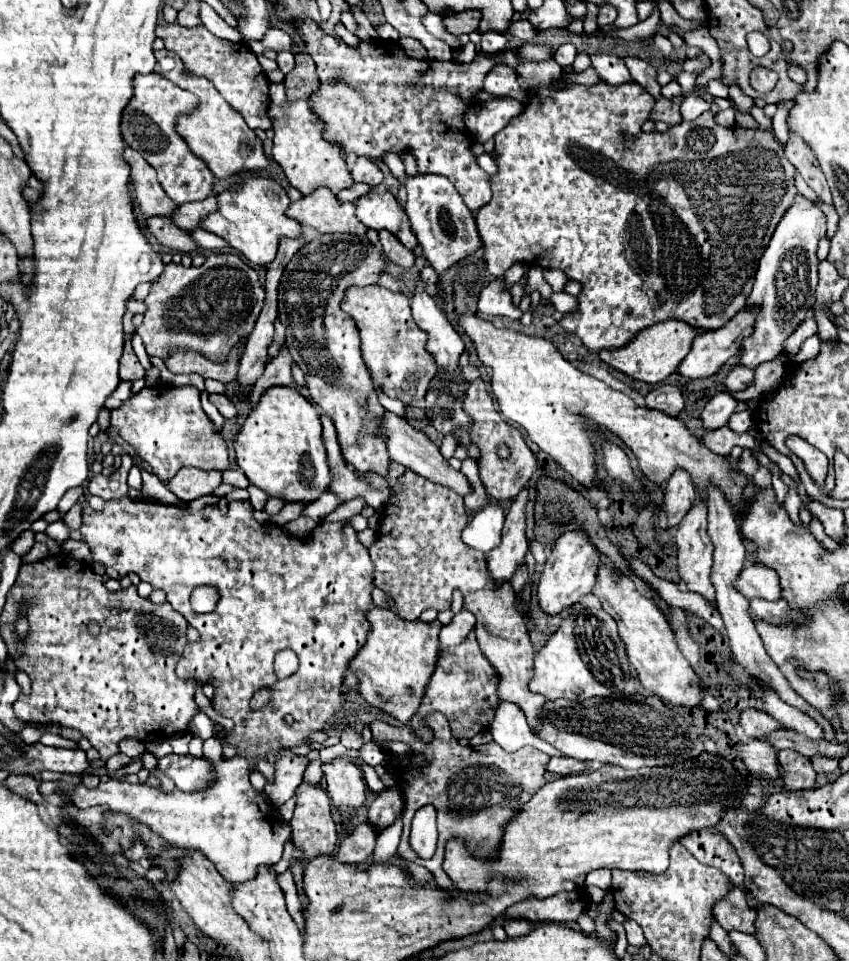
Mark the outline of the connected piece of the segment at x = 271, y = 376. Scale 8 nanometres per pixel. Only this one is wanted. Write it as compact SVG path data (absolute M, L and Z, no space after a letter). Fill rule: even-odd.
M282 348L282 352L278 354L278 358L270 360L266 364L266 370L264 374L258 378L258 382L254 384L254 388L250 390L250 410L258 404L260 396L272 388L272 386L292 386L294 380L292 380L292 358L288 354L288 348Z

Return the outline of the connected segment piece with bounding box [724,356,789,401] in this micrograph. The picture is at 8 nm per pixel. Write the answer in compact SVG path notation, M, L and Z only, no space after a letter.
M782 356L780 358L776 358L776 360L772 360L770 362L764 362L760 364L755 369L755 379L751 386L746 388L746 390L740 391L740 392L731 392L728 390L724 390L725 392L730 393L735 399L738 401L747 401L750 399L754 399L757 397L763 397L765 394L769 394L771 391L776 389L779 384L781 384L784 380L784 376L789 371L789 359L785 356Z

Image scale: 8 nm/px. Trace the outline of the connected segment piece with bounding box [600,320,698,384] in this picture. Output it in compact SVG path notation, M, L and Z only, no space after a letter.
M666 320L658 326L650 326L650 330L642 330L642 334L638 334L638 338L634 338L634 342L630 342L630 346L624 346L622 350L602 350L600 360L634 380L660 384L678 368L678 362L682 362L682 358L688 354L690 342L696 336L698 334L694 334L694 330L690 330L690 326L686 326L684 322Z

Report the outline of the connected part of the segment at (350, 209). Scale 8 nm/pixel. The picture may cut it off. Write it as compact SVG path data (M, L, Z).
M318 188L302 200L292 202L286 216L294 218L302 226L316 228L322 234L366 234L366 226L362 226L362 222L356 218L354 204L340 204L326 188Z

